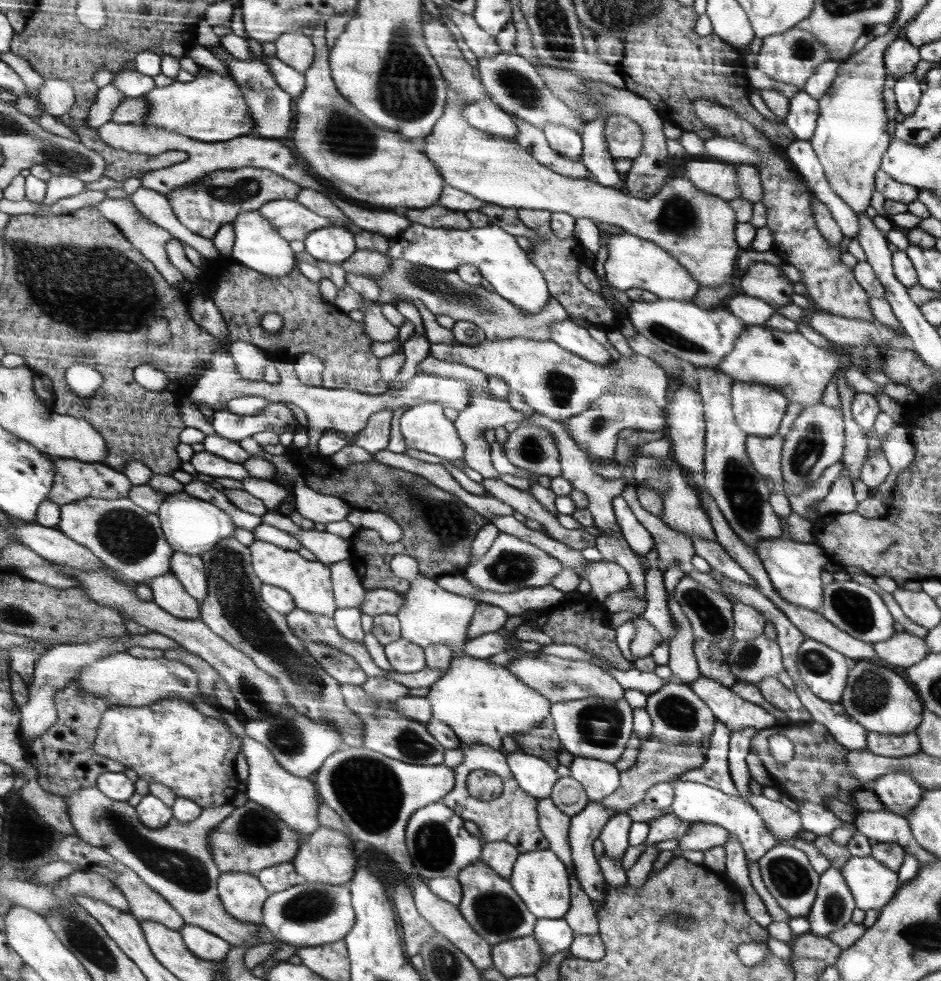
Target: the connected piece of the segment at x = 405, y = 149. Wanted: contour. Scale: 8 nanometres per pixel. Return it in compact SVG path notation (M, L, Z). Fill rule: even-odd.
M321 20L313 27L312 42L315 45L315 62L306 70L305 87L296 102L296 127L292 136L292 144L296 151L304 158L308 158L308 167L320 174L324 182L328 182L334 190L340 190L340 194L348 194L348 198L366 202L372 206L406 206L406 208L426 208L432 206L444 188L444 180L438 174L436 166L422 154L418 152L410 140L404 140L400 134L390 132L388 140L388 130L376 126L372 120L368 120L363 111L355 107L344 95L339 93L335 85L334 76L330 67L330 47L326 41L327 27L326 20Z

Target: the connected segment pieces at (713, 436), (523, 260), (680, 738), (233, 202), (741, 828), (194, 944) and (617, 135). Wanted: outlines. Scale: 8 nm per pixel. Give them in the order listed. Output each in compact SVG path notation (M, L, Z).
M639 332L627 342L634 352L653 359L666 372L682 383L696 389L701 396L705 420L705 487L714 497L730 528L754 550L767 538L782 536L783 529L778 514L769 503L771 491L766 479L752 466L747 455L747 431L735 422L731 388L736 381L719 368L695 367L692 363L666 352L644 338Z
M412 223L412 228L390 238L388 255L440 272L456 272L456 268L462 266L461 264L476 266L482 278L494 287L496 293L529 313L540 312L552 297L544 276L534 266L527 252L517 245L516 237L496 225L488 224L486 227L466 230L450 228L446 231L444 227L431 229Z
M670 682L654 694L648 695L645 709L652 721L652 732L659 741L668 746L702 745L702 738L715 732L716 718L711 708L704 703L690 685Z
M248 166L232 171L217 171L204 181L173 190L172 195L167 197L180 221L214 241L224 225L236 222L244 212L259 211L260 206L274 200L295 200L300 189L298 184L282 178L272 170Z
M675 779L666 786L675 790L675 800L671 804L672 813L680 820L717 824L729 833L735 834L743 846L748 866L750 863L757 863L772 848L780 844L760 816L759 810L756 810L746 797L732 796L716 790L716 787L688 780Z
M187 924L181 931L191 951L200 958L222 961L234 949L228 939L222 938L215 931L206 930L203 926Z
M612 115L605 120L604 138L615 160L634 160L643 151L642 127L624 115Z

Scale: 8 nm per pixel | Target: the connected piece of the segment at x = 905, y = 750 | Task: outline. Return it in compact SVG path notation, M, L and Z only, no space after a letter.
M867 731L867 750L879 756L908 757L920 752L920 741L915 732L886 734Z

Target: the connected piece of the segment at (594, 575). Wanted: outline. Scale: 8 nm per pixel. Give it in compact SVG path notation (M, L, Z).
M588 562L587 567L579 574L580 579L591 584L592 598L604 603L609 594L622 590L628 584L628 575L615 562Z

